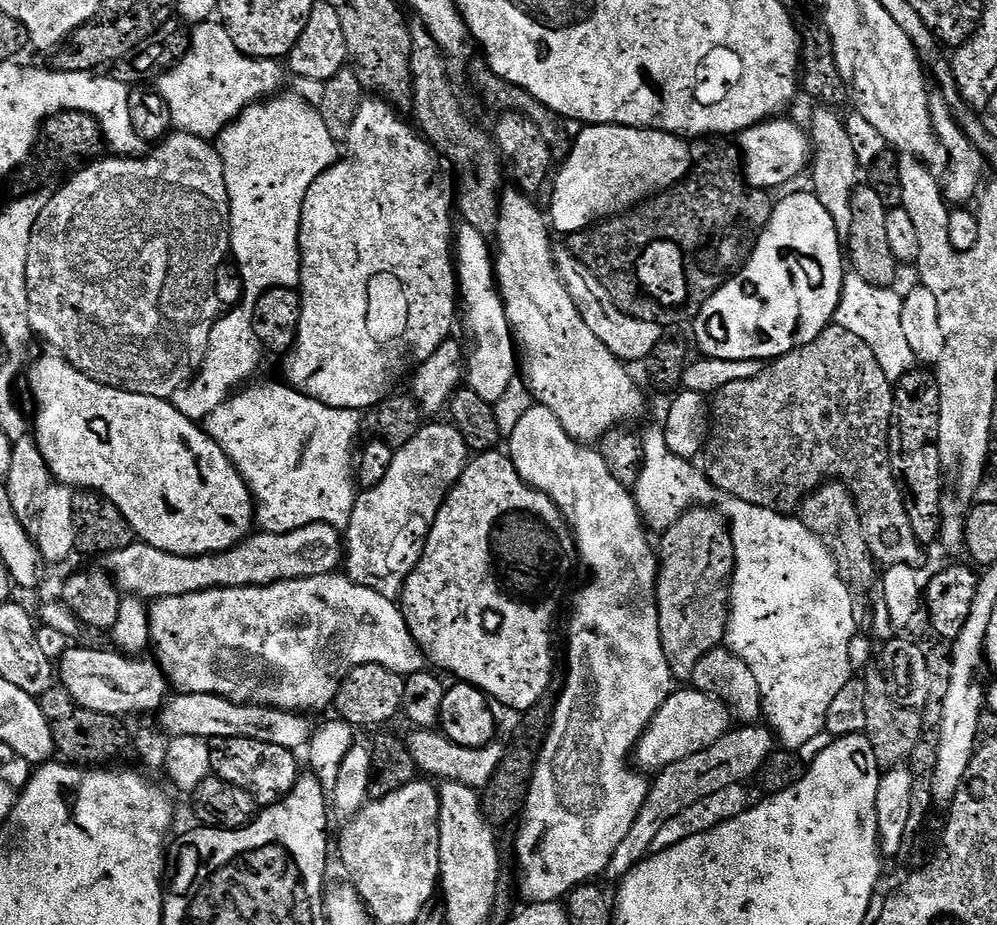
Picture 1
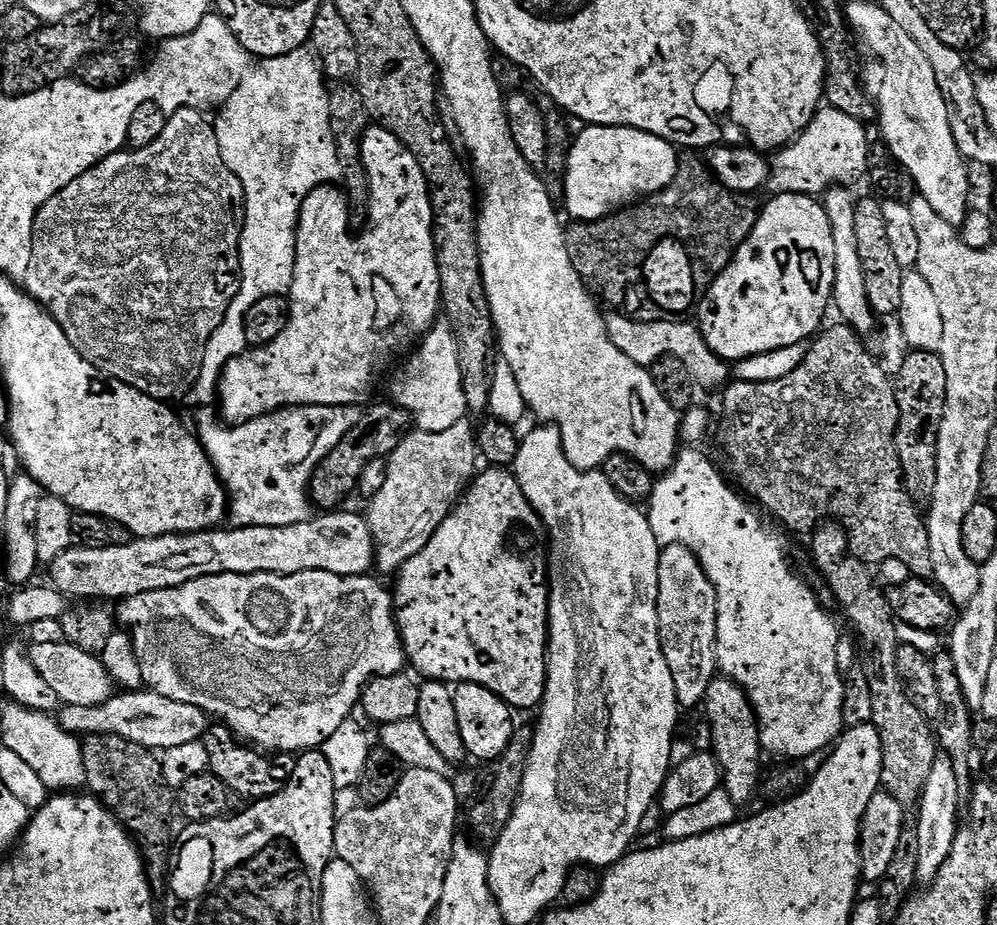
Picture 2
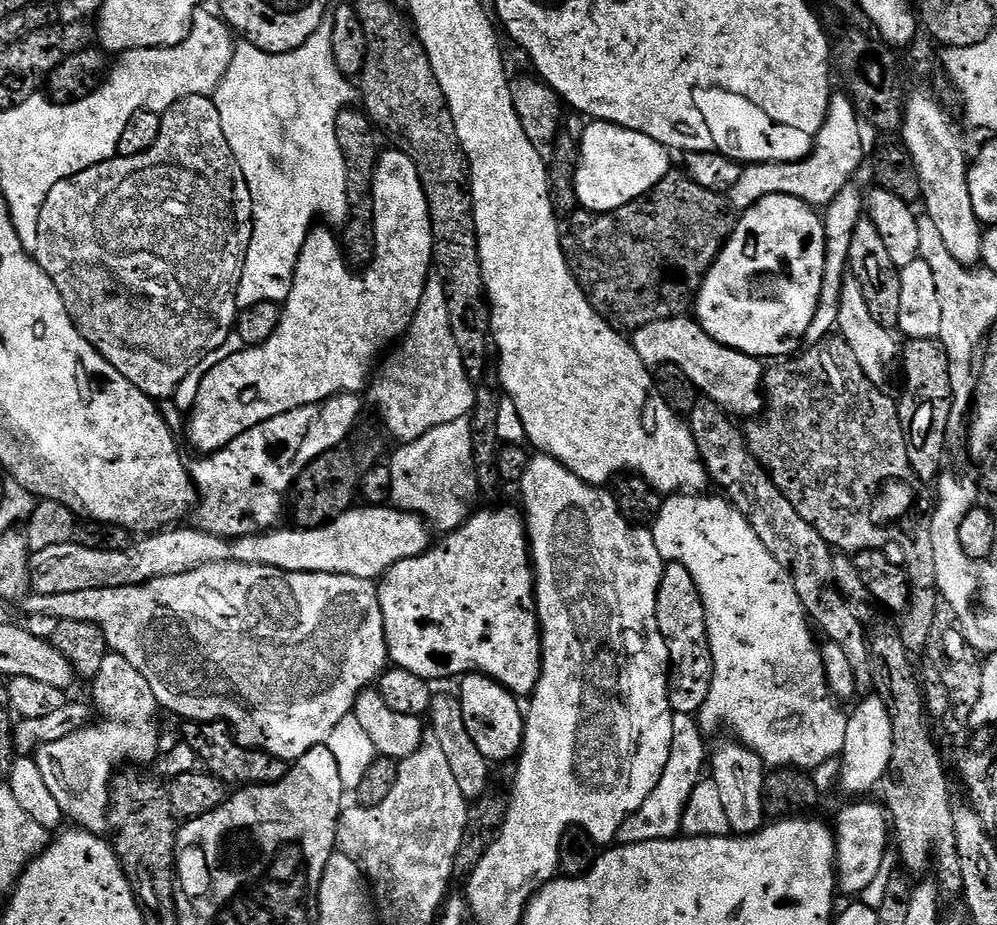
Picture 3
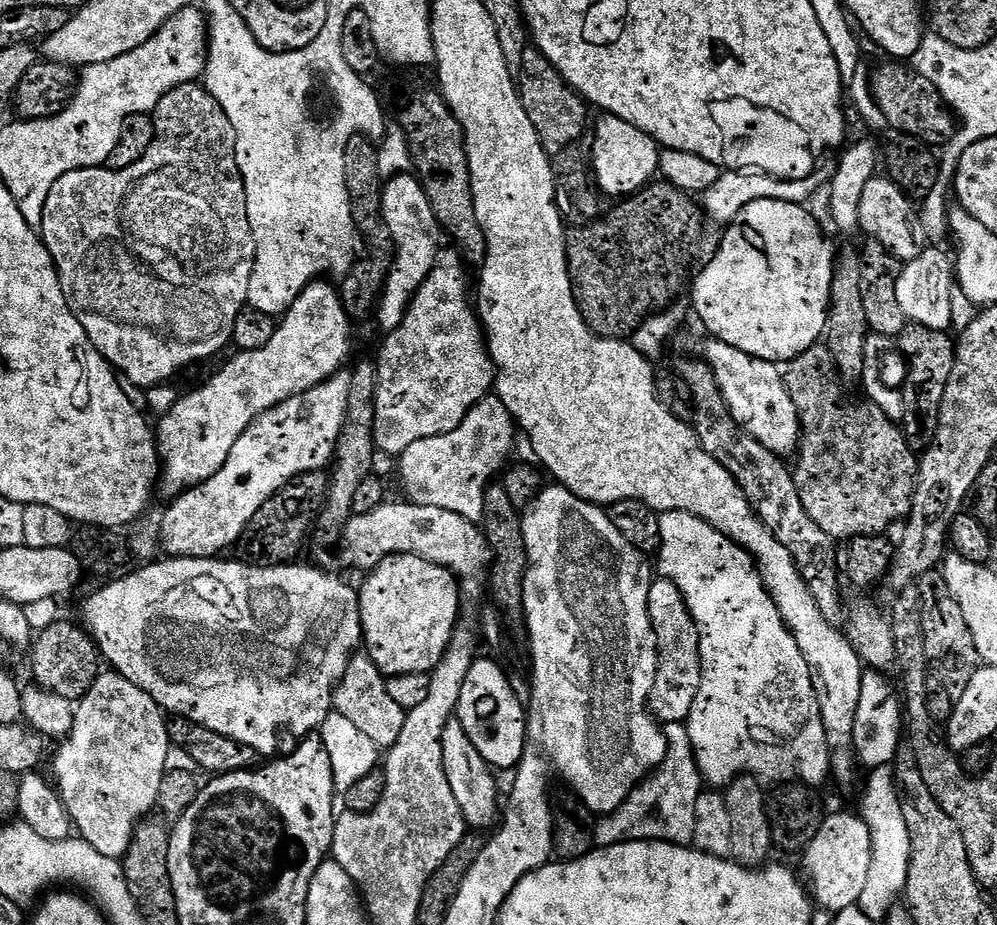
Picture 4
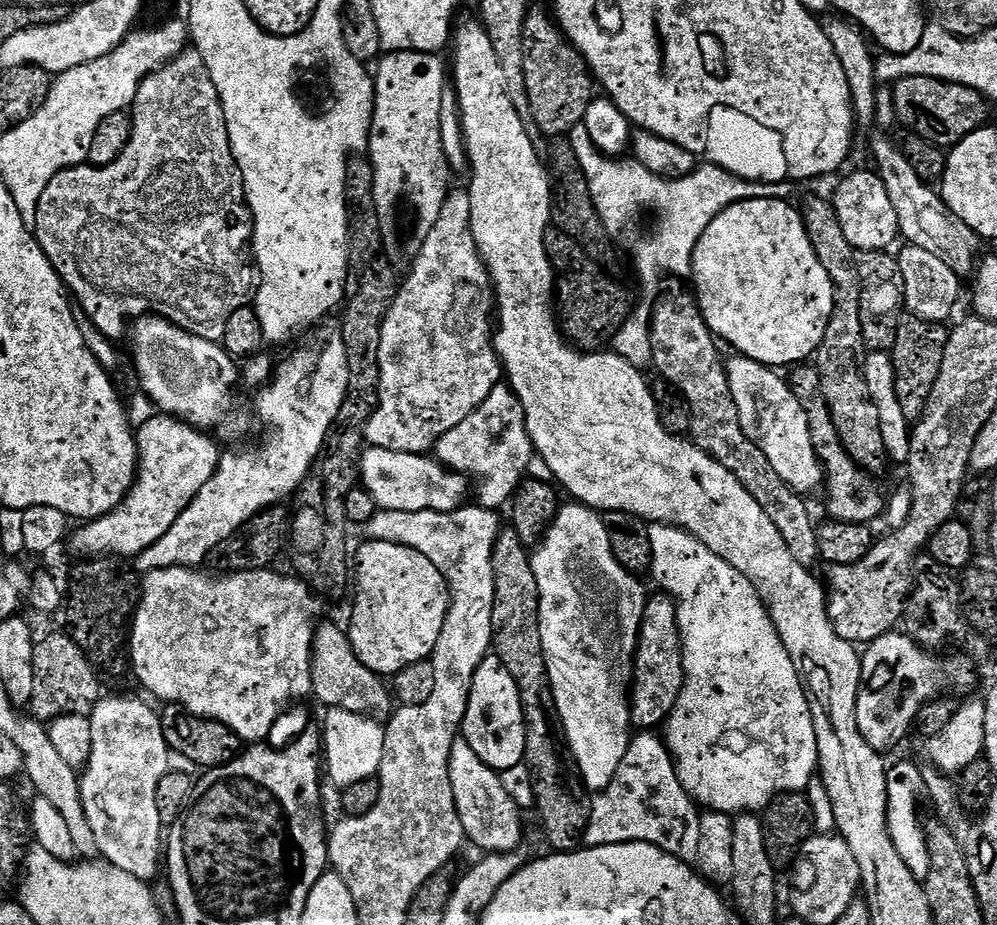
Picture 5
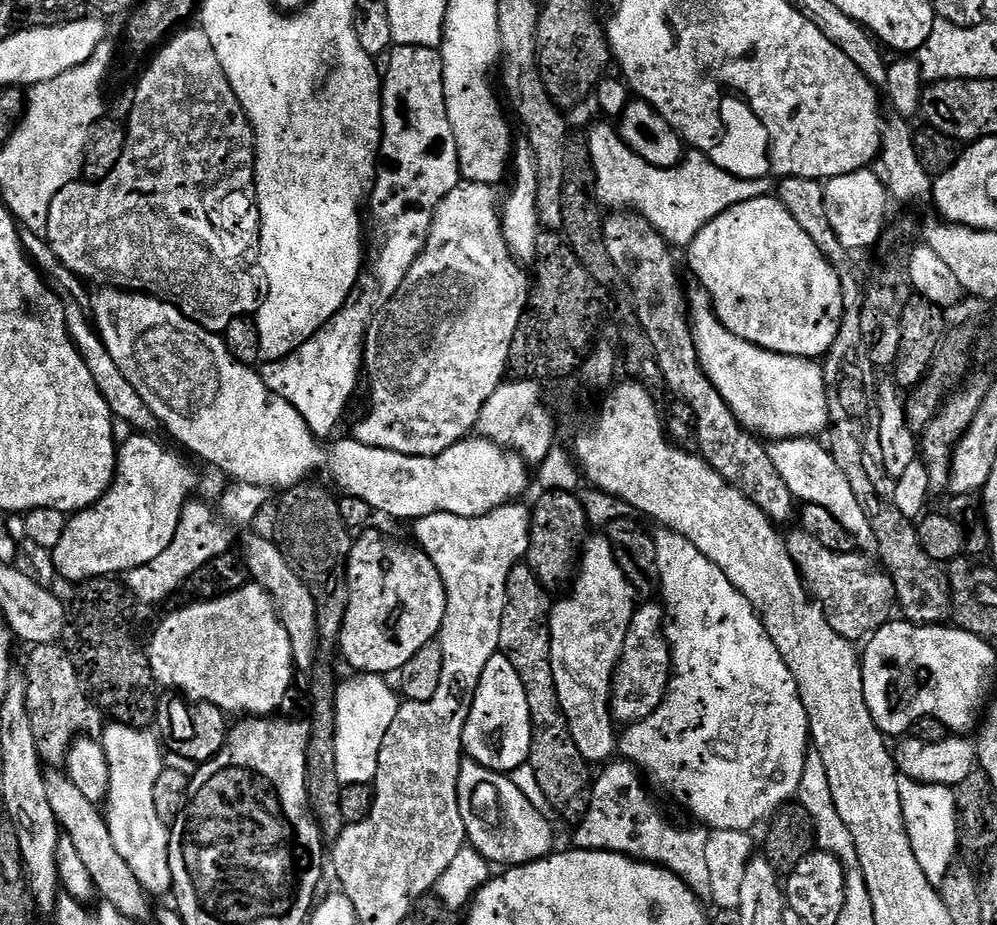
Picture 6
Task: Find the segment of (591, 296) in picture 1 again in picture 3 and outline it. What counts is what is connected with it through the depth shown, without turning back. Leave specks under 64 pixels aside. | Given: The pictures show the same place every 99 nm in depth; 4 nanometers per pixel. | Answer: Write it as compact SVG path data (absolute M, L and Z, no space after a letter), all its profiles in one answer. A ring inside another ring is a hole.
M683 315L673 320L644 324L643 327L631 335L630 339L632 348L642 359L644 365L649 368L659 368L666 364L676 365L693 382L697 391L703 397L712 400L731 415L738 418L739 416L752 416L748 418L754 418L763 411L764 398L761 392L763 391L763 380L766 375L765 367L761 366L763 363L757 357L726 347L717 342L716 339L710 338L699 324L699 321Z

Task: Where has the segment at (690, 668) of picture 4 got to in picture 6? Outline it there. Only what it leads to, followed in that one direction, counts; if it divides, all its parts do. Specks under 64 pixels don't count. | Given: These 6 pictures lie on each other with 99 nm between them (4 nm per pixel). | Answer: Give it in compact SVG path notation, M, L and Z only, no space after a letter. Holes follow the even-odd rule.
M641 603L632 615L620 665L612 678L612 718L617 725L634 724L654 714L668 693L668 683L672 680L672 648L664 635L665 623L664 609L659 603Z

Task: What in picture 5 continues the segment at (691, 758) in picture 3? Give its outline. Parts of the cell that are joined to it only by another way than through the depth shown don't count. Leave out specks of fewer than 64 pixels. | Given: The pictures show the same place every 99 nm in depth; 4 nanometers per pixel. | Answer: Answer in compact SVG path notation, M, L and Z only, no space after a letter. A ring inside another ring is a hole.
M640 730L633 735L632 745L626 750L626 758L622 758L622 766L614 774L610 786L599 793L591 801L592 813L588 819L588 829L584 831L584 844L590 848L598 846L614 846L630 842L646 842L650 846L658 846L666 850L666 854L674 854L674 858L695 865L702 856L702 833L700 830L701 809L692 795L684 789L682 782L676 777L676 762L668 751L667 743L656 737L652 730Z

